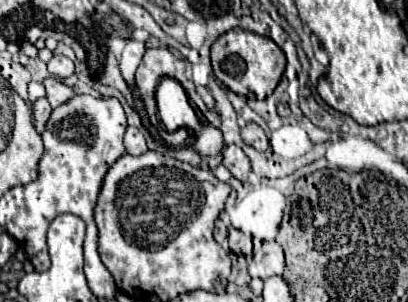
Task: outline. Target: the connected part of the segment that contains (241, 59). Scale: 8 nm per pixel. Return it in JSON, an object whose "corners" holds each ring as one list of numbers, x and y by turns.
{"corners":[[234,28,234,30,228,30,226,34,222,34,214,42,212,68,214,68,214,76,226,88,230,88,234,94,264,100,278,86,282,72,286,68,286,58,284,58,284,52,280,50,280,46,272,38,254,34,250,30]]}

